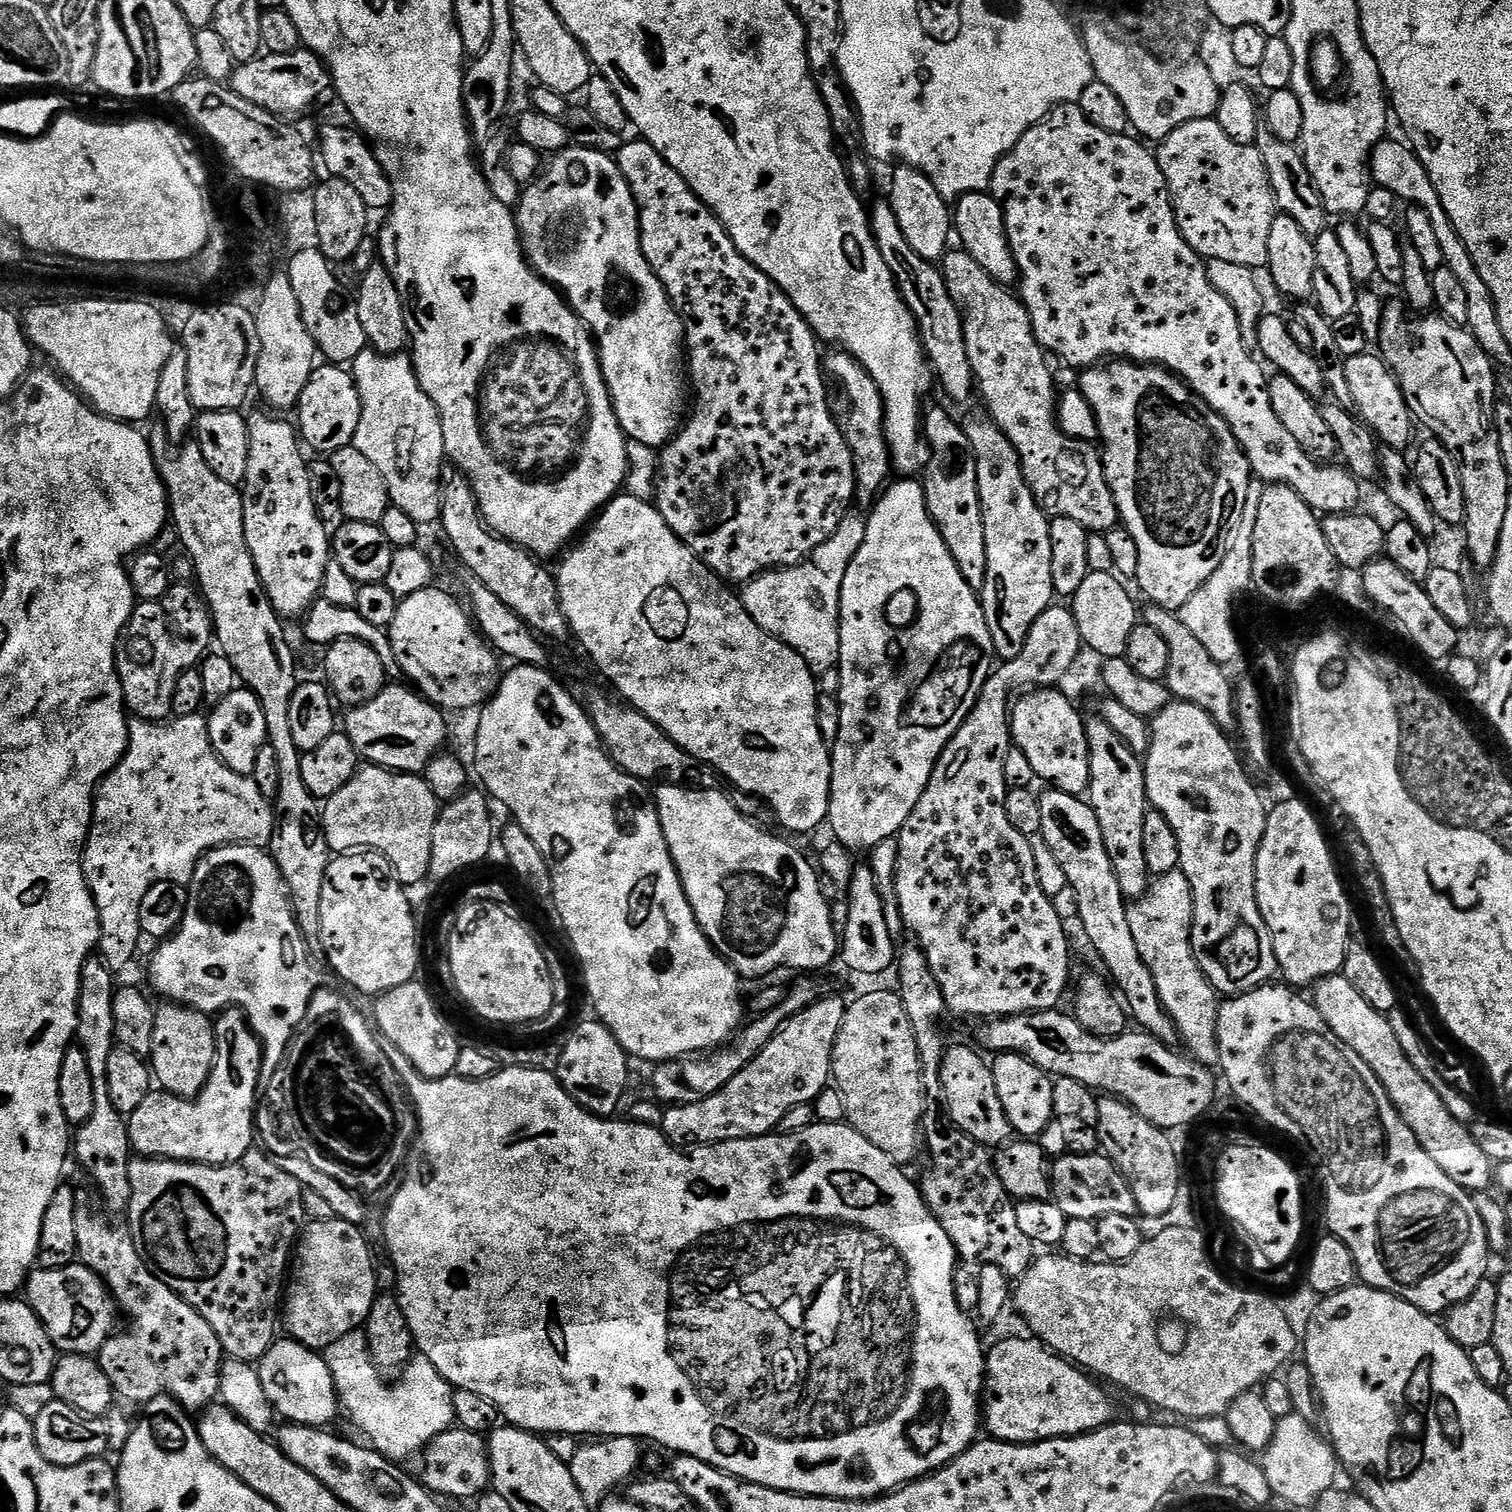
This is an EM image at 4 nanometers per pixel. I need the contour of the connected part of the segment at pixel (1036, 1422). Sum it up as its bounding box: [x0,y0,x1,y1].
[982,1336,1116,1444]

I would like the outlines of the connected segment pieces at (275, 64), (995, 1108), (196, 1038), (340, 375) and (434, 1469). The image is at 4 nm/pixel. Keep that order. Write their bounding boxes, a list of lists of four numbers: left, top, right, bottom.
[[230,50,334,118],[940,1044,1013,1150],[150,1003,216,1098],[298,362,362,454],[420,1426,492,1502]]

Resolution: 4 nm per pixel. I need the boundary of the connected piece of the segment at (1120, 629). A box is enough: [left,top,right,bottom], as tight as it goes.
[1070,572,1138,658]

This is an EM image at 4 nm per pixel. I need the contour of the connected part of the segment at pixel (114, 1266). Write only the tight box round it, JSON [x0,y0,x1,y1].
[77,1203,226,1414]

